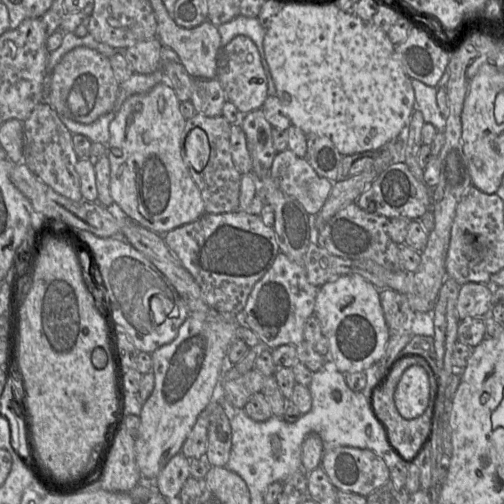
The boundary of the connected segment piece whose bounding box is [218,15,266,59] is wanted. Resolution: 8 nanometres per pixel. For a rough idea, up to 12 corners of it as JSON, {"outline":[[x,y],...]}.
{"outline":[[237,16],[218,26],[222,47],[245,35],[265,58],[266,29],[257,17]]}

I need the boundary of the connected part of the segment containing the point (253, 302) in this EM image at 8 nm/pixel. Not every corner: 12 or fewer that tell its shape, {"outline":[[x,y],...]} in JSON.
{"outline":[[280,252],[240,313],[265,348],[296,346],[318,288]]}

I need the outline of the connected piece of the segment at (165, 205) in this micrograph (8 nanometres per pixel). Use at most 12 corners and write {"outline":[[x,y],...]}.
{"outline":[[166,82],[128,97],[106,144],[113,201],[160,235],[206,213]]}

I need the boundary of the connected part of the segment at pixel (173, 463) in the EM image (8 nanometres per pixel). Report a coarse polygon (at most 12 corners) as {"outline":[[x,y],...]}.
{"outline":[[181,452],[155,478],[153,489],[178,497],[191,477]]}

